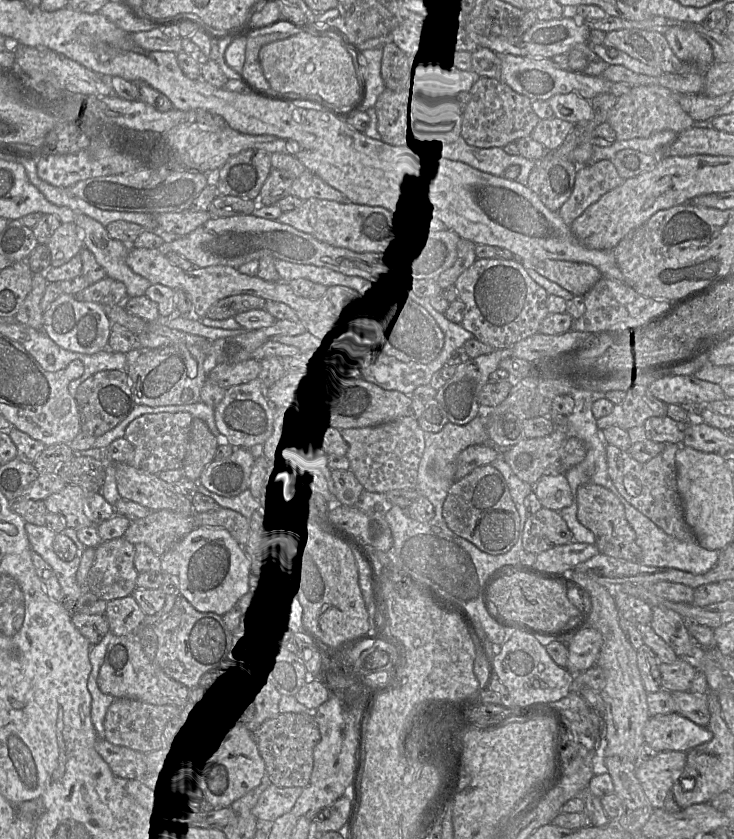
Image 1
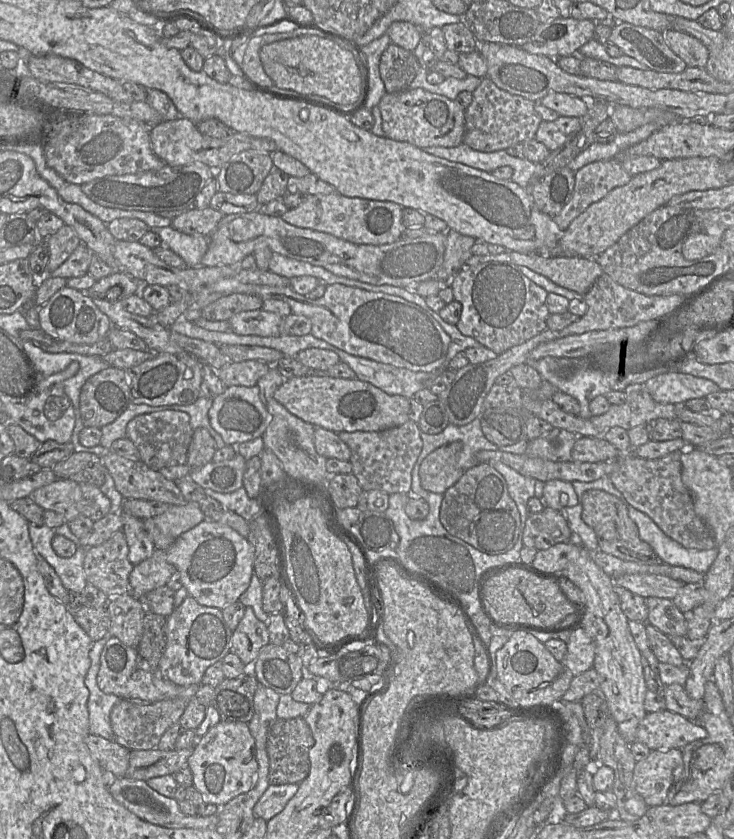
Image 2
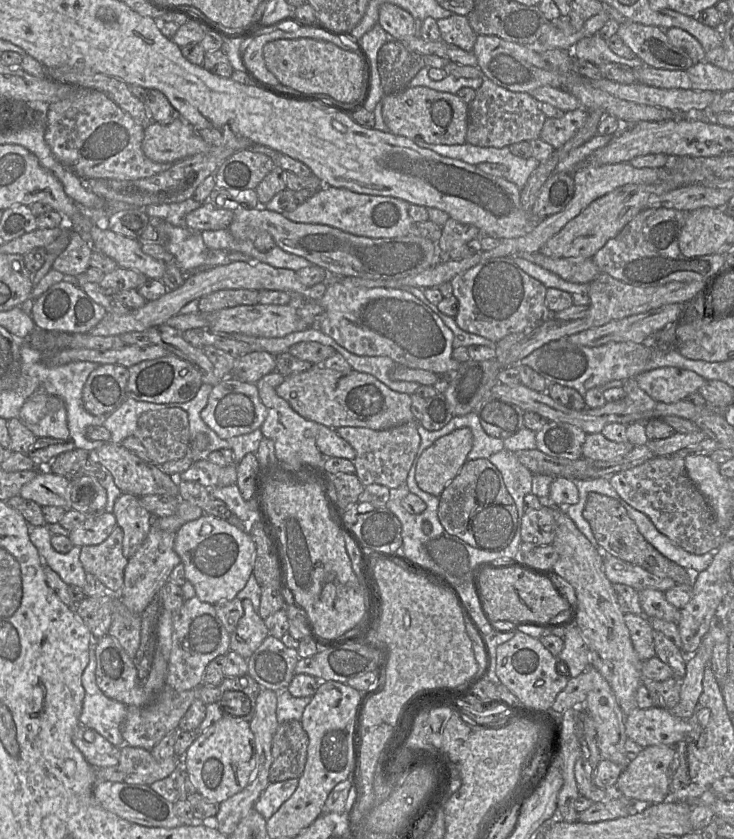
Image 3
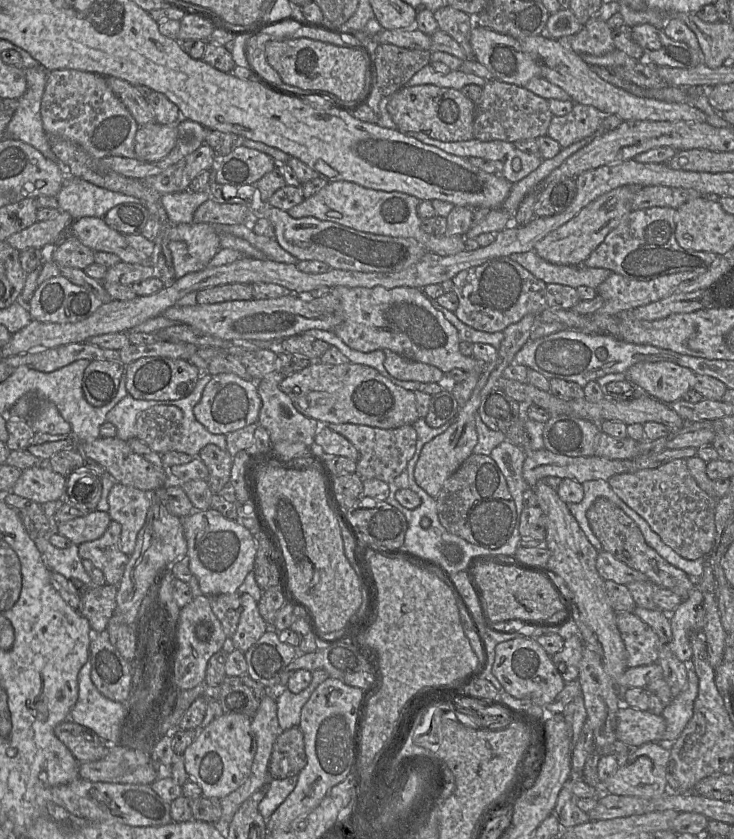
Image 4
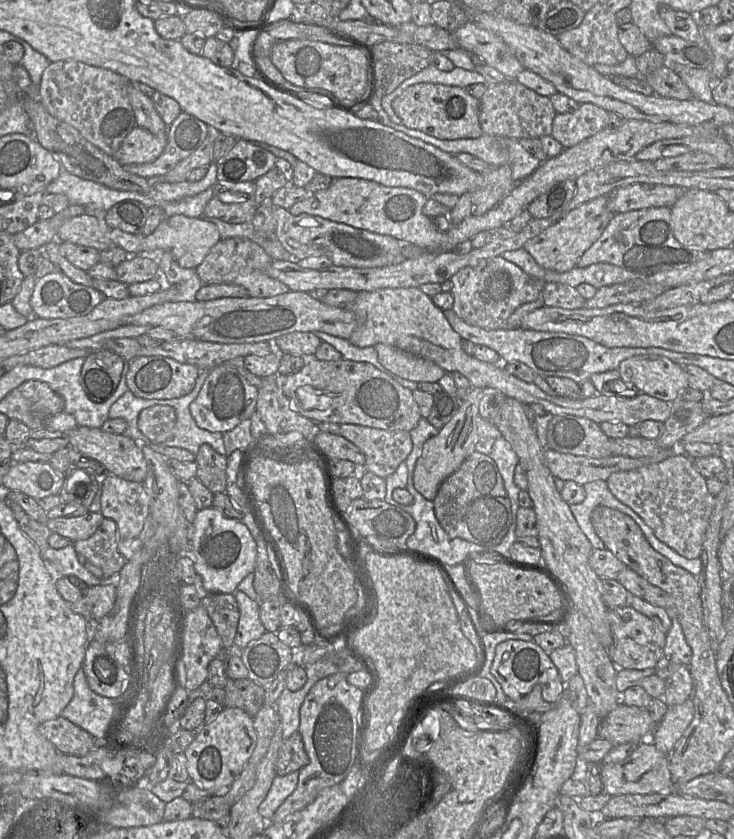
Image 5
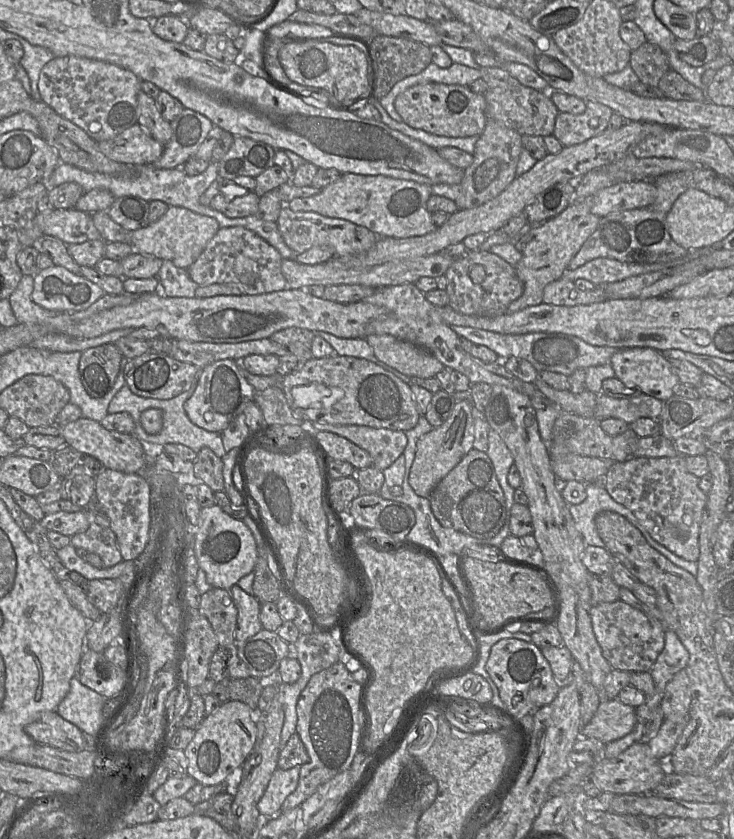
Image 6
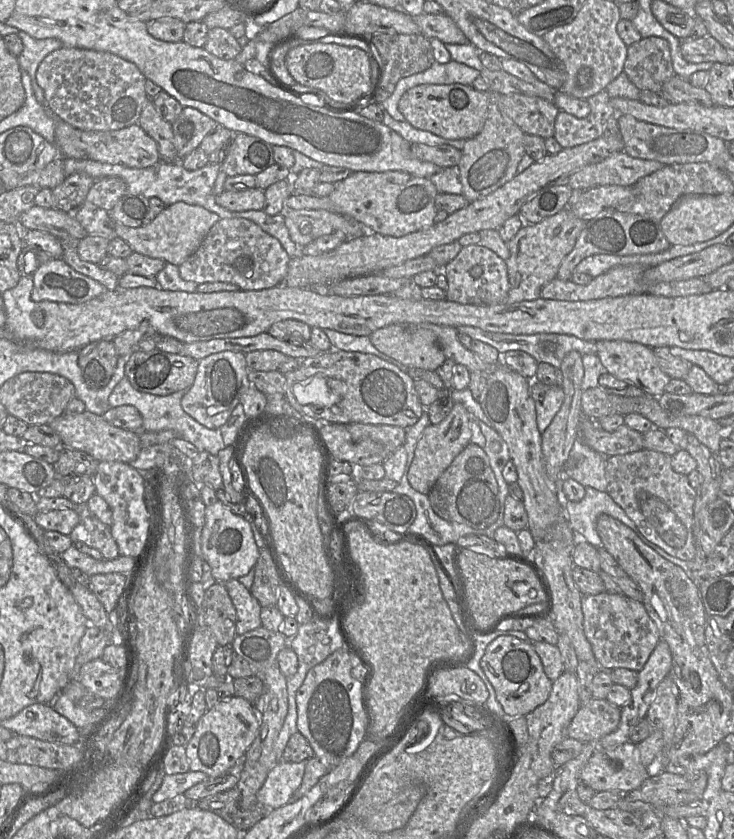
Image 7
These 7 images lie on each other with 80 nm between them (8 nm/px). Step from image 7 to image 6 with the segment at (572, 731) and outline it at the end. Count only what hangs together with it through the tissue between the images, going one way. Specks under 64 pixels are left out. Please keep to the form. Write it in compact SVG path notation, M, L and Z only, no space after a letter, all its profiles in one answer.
M617 698L602 700L590 722L582 727L581 737L609 743L632 732L636 724L634 707L623 704Z

